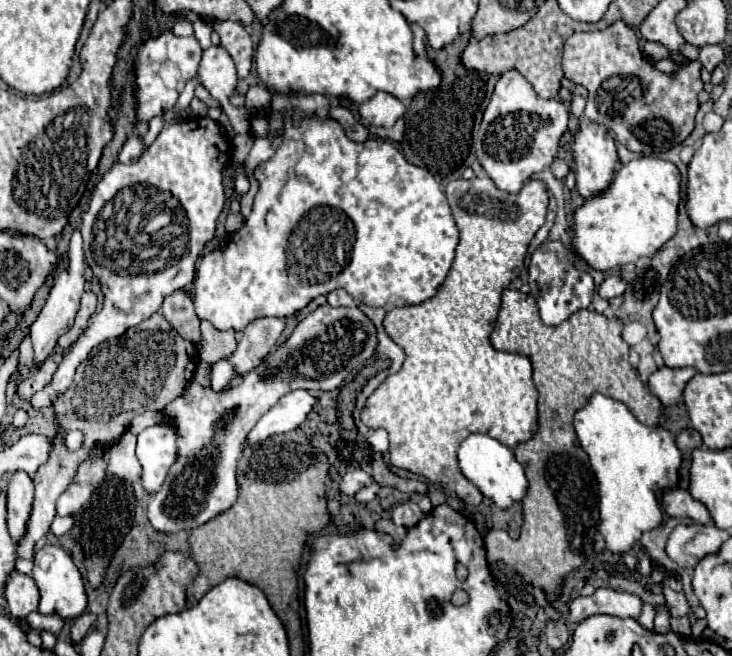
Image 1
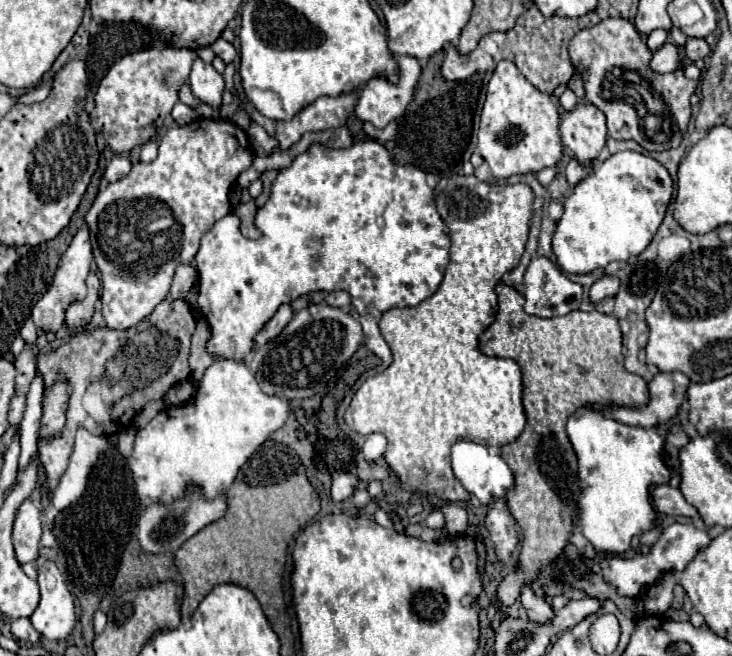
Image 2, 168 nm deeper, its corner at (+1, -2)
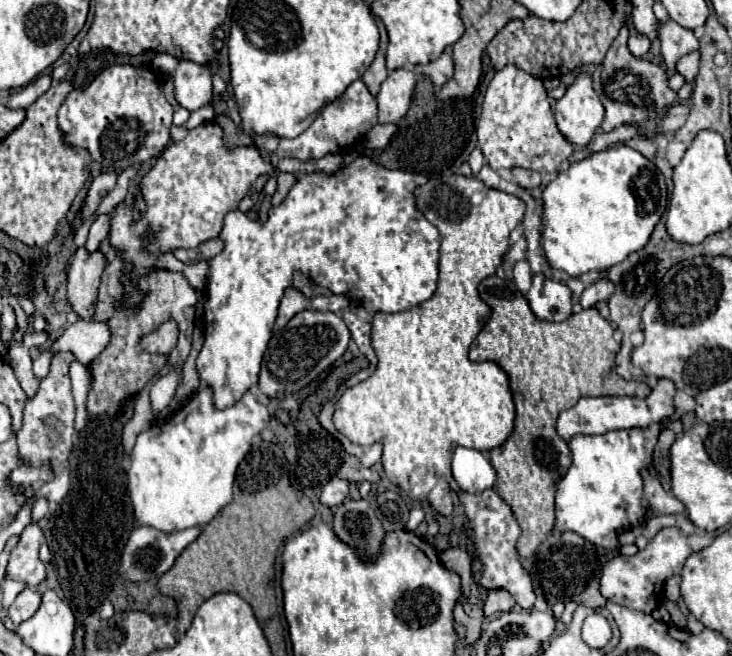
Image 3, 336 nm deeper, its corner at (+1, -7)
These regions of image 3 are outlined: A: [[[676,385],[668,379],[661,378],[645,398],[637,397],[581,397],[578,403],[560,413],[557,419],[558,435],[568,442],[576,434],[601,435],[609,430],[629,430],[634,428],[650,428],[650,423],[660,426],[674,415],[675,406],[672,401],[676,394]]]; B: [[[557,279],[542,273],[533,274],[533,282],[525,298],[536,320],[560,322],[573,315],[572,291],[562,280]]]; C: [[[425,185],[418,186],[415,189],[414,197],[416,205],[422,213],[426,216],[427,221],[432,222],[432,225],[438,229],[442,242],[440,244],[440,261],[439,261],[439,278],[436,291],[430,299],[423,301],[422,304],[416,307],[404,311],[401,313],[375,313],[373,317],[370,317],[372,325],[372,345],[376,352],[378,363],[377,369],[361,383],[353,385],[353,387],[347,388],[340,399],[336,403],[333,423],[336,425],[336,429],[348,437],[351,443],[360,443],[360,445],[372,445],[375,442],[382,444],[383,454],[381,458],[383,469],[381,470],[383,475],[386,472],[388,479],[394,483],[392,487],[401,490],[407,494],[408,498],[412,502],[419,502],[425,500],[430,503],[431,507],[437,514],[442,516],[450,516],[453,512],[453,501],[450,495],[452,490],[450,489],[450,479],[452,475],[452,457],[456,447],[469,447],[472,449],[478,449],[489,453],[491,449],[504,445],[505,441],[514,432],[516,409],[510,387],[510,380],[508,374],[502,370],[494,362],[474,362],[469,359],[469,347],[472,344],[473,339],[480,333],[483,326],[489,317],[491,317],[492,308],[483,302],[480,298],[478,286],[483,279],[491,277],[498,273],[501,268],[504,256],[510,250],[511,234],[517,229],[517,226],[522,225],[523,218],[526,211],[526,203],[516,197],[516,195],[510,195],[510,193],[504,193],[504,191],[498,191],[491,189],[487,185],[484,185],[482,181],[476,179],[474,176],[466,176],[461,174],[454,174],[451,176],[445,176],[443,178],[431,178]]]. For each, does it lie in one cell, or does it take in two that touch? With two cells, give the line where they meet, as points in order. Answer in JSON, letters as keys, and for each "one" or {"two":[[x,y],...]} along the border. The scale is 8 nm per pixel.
{"A":"one","B":"one","C":"one"}

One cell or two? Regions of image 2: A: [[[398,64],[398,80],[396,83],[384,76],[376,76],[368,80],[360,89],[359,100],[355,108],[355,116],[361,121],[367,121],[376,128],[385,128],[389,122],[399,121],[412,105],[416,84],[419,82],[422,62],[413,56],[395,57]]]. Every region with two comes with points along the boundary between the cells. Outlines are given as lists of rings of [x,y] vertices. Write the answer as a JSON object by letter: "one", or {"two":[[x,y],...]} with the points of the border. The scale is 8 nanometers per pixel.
{"A":"one"}

